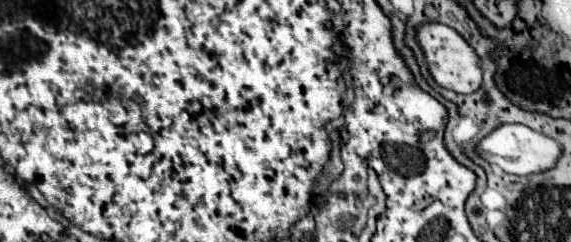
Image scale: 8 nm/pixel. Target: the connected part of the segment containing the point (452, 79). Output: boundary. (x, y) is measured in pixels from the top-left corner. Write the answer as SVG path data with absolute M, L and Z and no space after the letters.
M421 23L415 29L415 39L427 59L427 69L431 77L445 89L451 89L455 93L473 93L481 87L481 67L479 57L471 49L471 45L451 27L441 23Z

